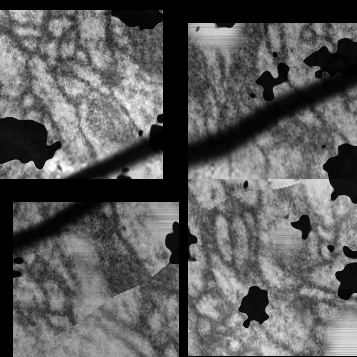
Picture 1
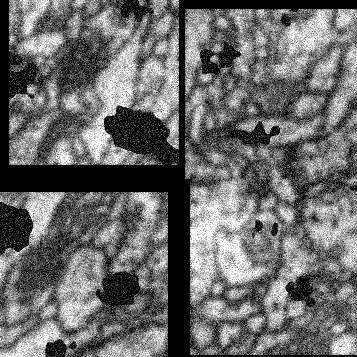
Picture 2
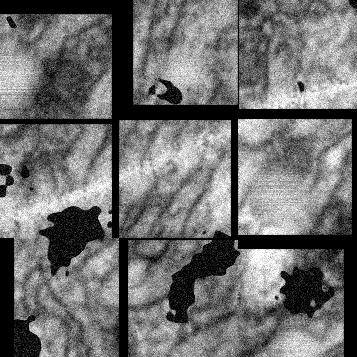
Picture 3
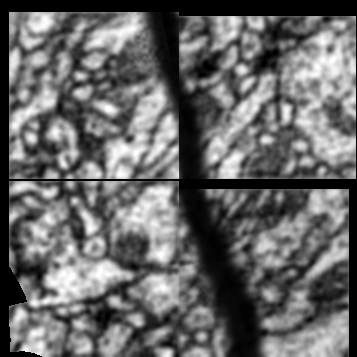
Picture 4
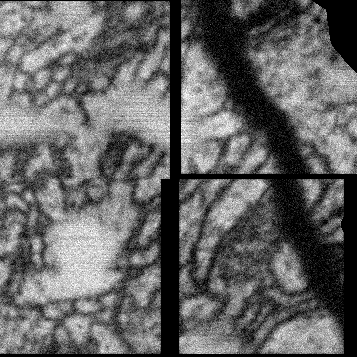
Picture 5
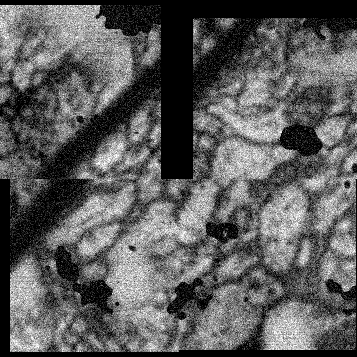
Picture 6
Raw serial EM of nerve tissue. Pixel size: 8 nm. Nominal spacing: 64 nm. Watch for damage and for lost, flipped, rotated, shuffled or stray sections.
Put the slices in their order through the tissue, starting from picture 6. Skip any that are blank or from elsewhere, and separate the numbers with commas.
6, 3, 2, 5, 4, 1

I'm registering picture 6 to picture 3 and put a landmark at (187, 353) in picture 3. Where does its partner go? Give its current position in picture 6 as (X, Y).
(173, 323)

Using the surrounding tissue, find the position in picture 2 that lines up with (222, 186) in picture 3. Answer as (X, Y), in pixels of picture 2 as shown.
(35, 204)

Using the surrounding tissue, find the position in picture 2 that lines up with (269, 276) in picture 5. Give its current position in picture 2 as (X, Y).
(45, 316)

